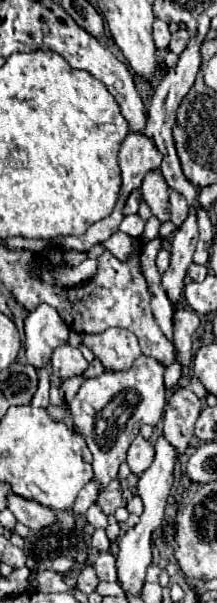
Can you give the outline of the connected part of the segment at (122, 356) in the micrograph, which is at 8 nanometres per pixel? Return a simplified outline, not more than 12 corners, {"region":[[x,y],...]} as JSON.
{"region":[[135,333],[83,335],[105,371],[127,371],[141,355]]}

